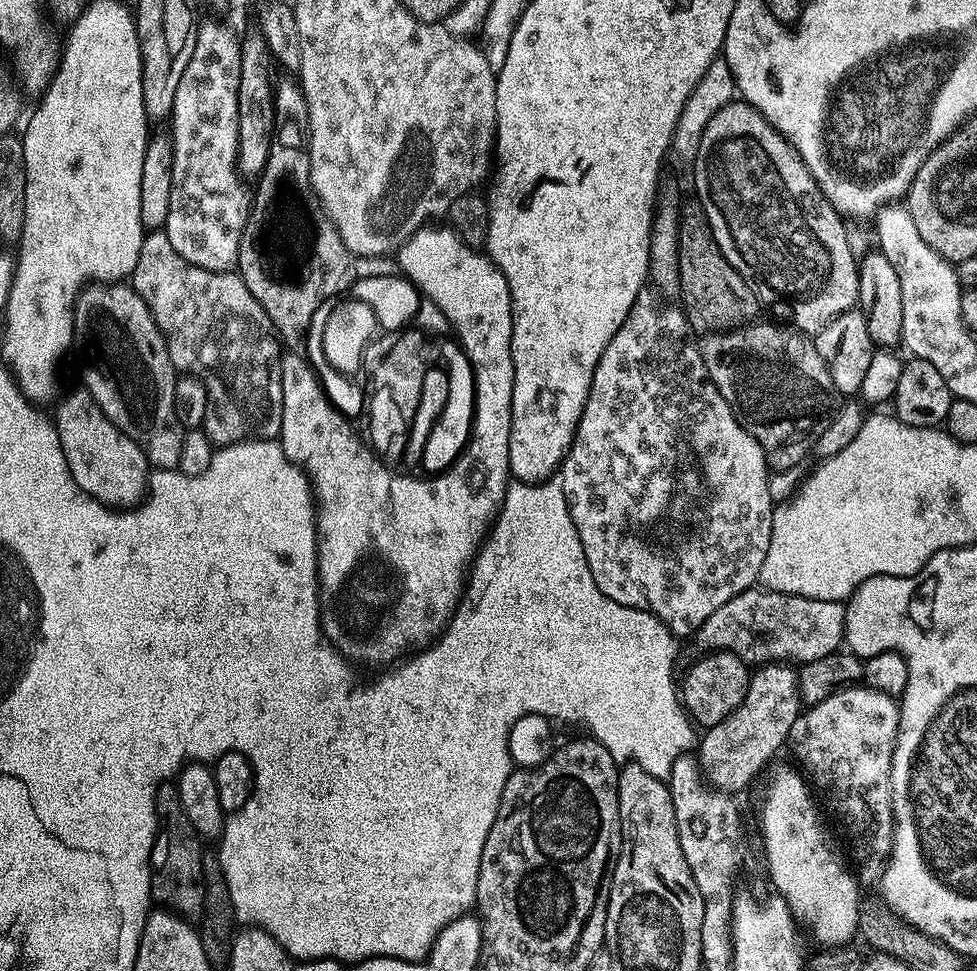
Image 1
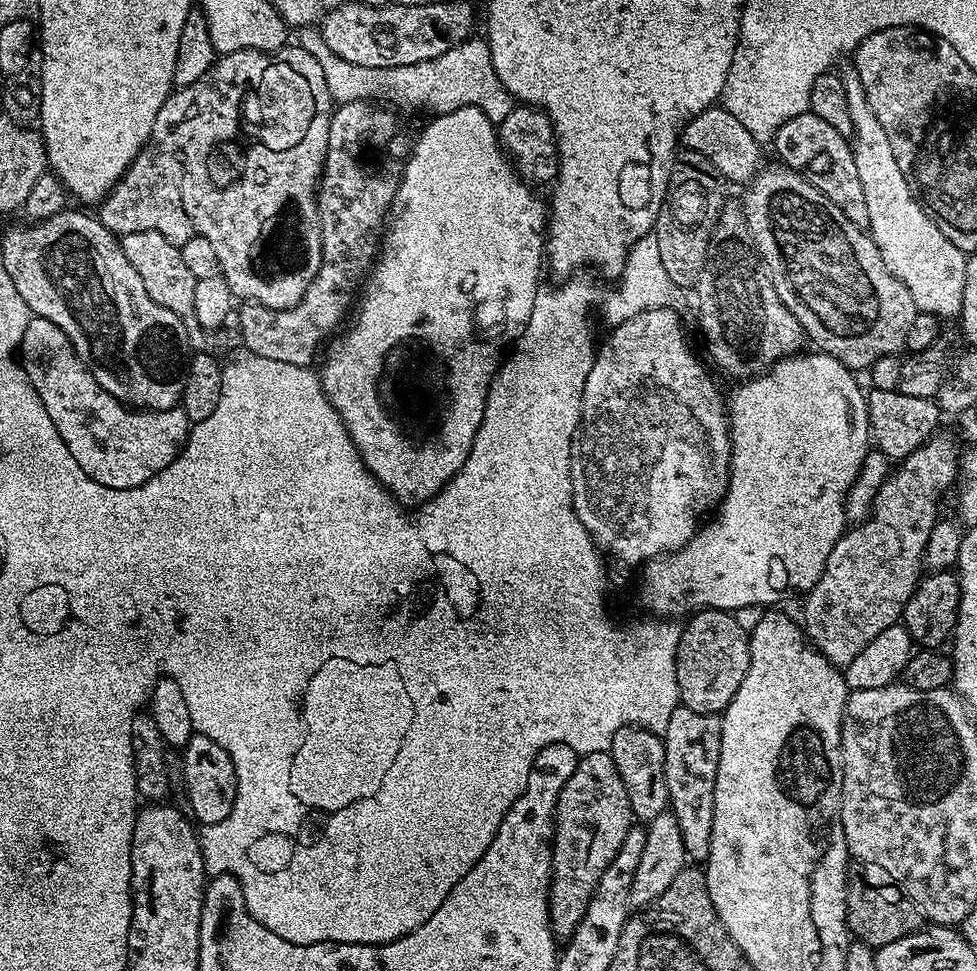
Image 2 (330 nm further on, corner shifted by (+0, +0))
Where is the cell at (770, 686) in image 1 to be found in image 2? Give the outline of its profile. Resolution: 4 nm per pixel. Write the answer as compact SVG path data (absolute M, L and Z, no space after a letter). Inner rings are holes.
M937 431L925 444L918 446L918 450L904 457L889 471L872 499L872 511L841 534L834 550L830 550L826 558L826 566L818 582L803 597L804 635L831 664L841 670L854 662L858 654L870 646L870 641L882 634L882 630L901 623L906 602L910 602L916 585L922 579L924 551L938 519L936 503L951 484L953 487L960 471L961 445L956 445L955 438L944 431Z

